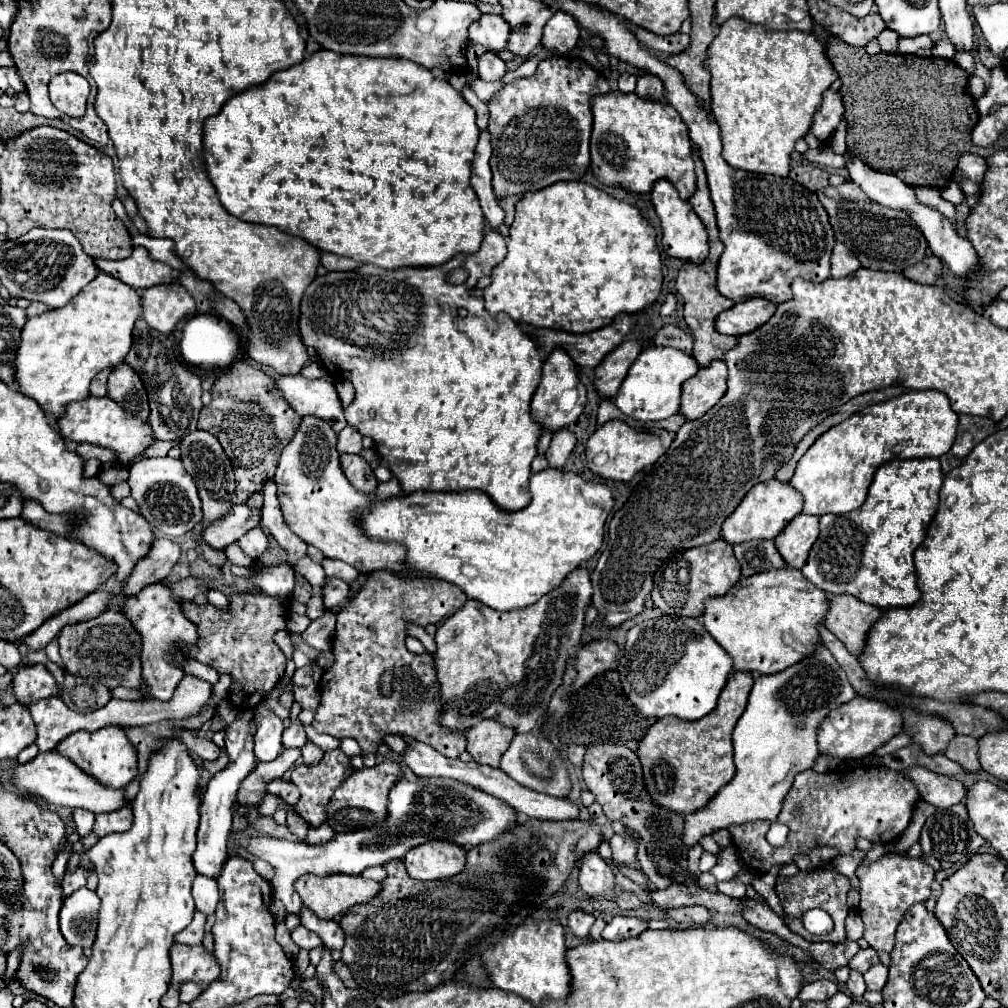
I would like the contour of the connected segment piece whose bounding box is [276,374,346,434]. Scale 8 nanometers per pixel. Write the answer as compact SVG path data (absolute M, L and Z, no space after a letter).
M302 374L280 376L276 386L300 416L322 418L332 426L336 434L346 426L342 402L330 374L324 374L316 380L308 380Z

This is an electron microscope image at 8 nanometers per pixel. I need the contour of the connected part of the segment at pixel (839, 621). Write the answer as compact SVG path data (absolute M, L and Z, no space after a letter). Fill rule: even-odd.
M832 596L830 610L826 614L824 626L848 648L856 658L866 646L866 636L874 622L882 616L882 610L854 596Z

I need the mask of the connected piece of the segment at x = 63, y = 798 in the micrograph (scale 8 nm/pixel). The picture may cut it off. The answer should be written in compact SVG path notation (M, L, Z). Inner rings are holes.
M40 752L28 764L16 766L14 768L14 784L20 792L38 794L50 804L66 806L72 810L84 808L84 810L90 810L94 814L102 814L102 812L114 812L114 810L126 806L126 794L122 788L116 790L116 788L108 788L104 784L98 784L92 776L86 776L84 770L80 770L74 762L60 756L58 752L52 752L52 754Z

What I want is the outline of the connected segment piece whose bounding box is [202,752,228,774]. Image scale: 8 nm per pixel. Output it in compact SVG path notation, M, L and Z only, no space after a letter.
M222 752L214 762L202 762L202 768L208 770L210 774L216 774L216 772L220 772L226 764L228 764L228 756Z

